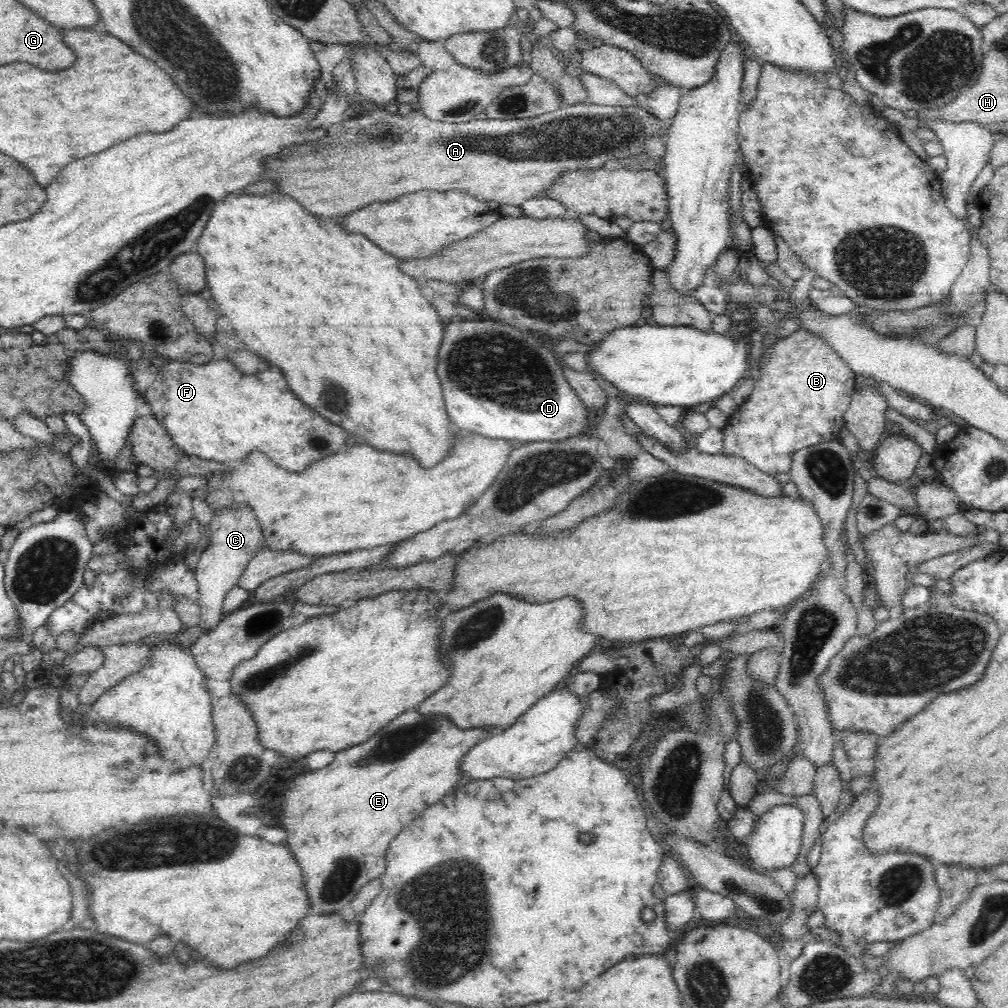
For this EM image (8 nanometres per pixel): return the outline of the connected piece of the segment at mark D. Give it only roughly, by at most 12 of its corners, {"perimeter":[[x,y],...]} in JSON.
{"perimeter":[[446,324],[448,418],[486,438],[590,435],[541,338]]}

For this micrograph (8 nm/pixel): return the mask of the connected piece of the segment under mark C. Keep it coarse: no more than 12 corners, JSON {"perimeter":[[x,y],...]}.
{"perimeter":[[224,507],[195,570],[214,629],[250,558],[266,549],[252,507]]}

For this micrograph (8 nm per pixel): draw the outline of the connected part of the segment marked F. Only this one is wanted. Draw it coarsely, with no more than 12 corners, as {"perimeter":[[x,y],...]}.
{"perimeter":[[169,360],[145,400],[186,455],[262,448],[300,474],[344,450],[278,368]]}

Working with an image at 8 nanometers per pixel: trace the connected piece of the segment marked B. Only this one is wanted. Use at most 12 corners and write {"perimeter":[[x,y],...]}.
{"perimeter":[[805,329],[761,356],[722,453],[769,475],[839,439],[855,372]]}

